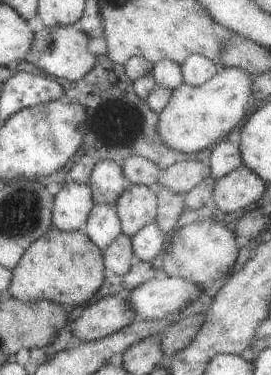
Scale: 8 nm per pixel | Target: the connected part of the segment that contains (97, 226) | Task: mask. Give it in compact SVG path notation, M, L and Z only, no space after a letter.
M93 204L79 231L98 250L104 249L120 234L119 220L113 205Z

